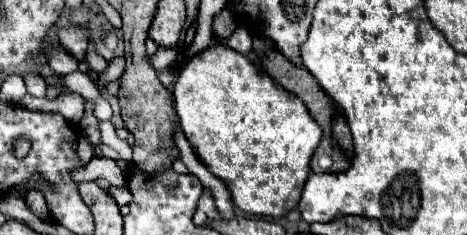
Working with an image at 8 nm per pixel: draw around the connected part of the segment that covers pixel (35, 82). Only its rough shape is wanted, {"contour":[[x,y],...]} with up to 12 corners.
{"contour":[[25,74],[27,92],[45,96],[47,84],[39,74]]}

